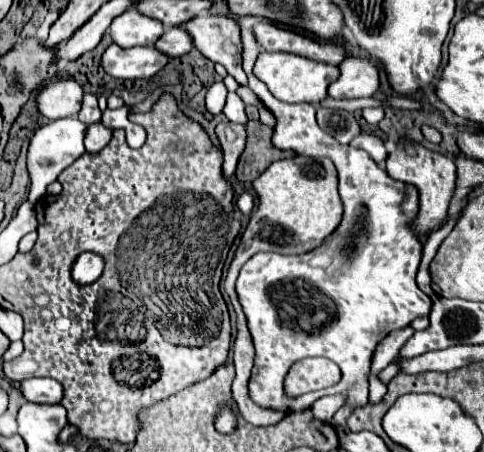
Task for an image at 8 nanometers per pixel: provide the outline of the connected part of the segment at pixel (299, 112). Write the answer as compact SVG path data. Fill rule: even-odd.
M246 16L246 18L240 20L240 26L242 26L242 44L244 44L244 54L242 54L242 58L244 58L244 72L246 72L246 76L248 76L248 86L250 86L250 90L262 100L262 104L264 104L264 106L274 114L274 118L276 118L276 126L274 126L274 134L272 134L272 144L274 144L276 148L280 148L280 150L294 150L294 152L300 154L300 156L328 156L328 158L332 158L332 162L336 164L336 170L338 170L338 178L340 178L340 188L338 188L338 190L340 190L340 196L342 196L342 202L344 202L344 218L342 218L342 224L338 226L338 230L334 232L334 236L330 236L330 238L326 240L326 244L322 244L318 250L308 252L306 256L282 256L282 254L276 254L276 252L258 252L258 254L254 254L252 260L246 262L244 268L240 270L240 276L238 276L238 280L236 280L236 292L238 292L238 296L240 296L240 304L242 304L244 314L246 314L246 318L248 318L248 328L250 328L250 334L252 334L254 346L256 346L256 360L254 360L252 376L250 376L250 380L248 380L248 394L250 394L250 400L256 402L258 406L262 406L262 408L272 408L272 410L282 410L282 412L288 412L288 410L290 410L290 412L308 410L318 398L328 396L328 394L342 394L342 396L346 396L344 406L350 406L350 408L366 406L366 404L368 404L368 372L370 372L370 360L372 360L374 348L376 348L378 342L380 342L382 338L386 338L390 332L400 330L400 328L406 328L412 320L416 320L416 318L420 318L420 316L428 316L430 304L432 304L432 300L416 286L416 280L414 280L414 278L416 278L416 272L418 272L418 266L420 266L420 260L422 260L422 244L420 244L420 240L418 240L418 236L416 236L416 232L414 232L414 228L412 228L414 218L416 218L416 214L418 214L418 190L416 190L412 184L404 184L404 182L398 182L398 180L390 178L390 176L386 174L386 170L382 170L382 168L380 168L366 152L362 152L360 148L340 146L330 134L322 132L320 126L316 124L316 108L314 108L312 104L286 104L286 102L276 100L276 98L268 92L268 88L252 74L252 66L254 66L258 54L260 54L258 42L254 40L254 32L252 32L252 28L254 28L256 22L260 22L260 18L256 18L256 16ZM316 314L318 314L318 320L320 320L318 326L314 324ZM308 356L324 356L324 358L330 358L332 362L336 362L336 364L340 366L340 370L342 370L342 380L340 380L334 388L313 391L301 396L294 396L294 398L292 398L292 396L286 396L286 392L284 392L284 378L286 378L288 370L292 368L294 362L298 362L298 360L302 360L302 358L308 358Z

